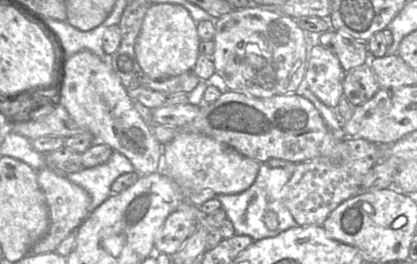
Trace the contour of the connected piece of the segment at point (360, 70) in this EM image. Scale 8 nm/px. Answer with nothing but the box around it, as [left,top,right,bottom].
[343,62,380,106]

